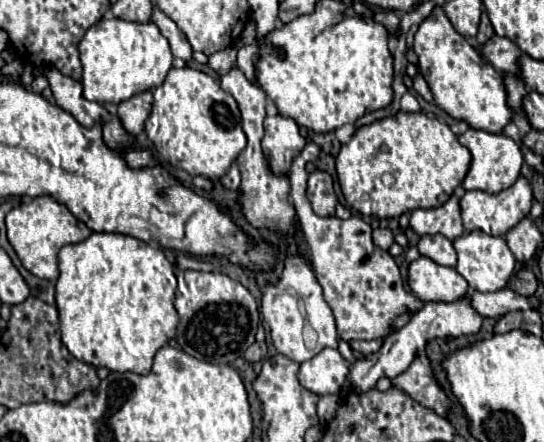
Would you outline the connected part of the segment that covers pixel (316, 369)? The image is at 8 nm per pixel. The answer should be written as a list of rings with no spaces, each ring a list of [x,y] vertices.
[[[327,347],[313,359],[301,363],[299,383],[317,395],[339,393],[347,381],[347,373],[349,361],[337,349]]]

